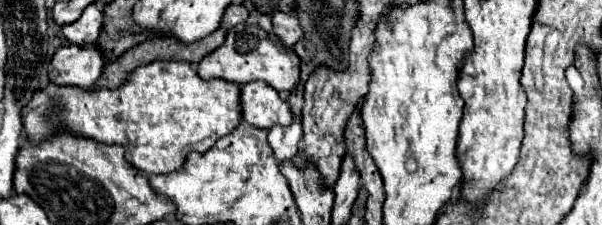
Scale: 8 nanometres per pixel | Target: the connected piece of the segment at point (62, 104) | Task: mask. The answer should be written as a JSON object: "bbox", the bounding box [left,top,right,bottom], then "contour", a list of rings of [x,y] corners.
{"bbox":[22,61,238,175],"contour":[[[154,61],[142,67],[136,67],[122,87],[118,89],[80,89],[70,85],[48,83],[44,89],[36,89],[30,103],[22,109],[22,125],[24,137],[40,145],[58,133],[74,133],[86,139],[94,139],[106,145],[122,145],[126,149],[126,161],[132,163],[144,175],[170,173],[182,167],[186,155],[190,151],[204,153],[208,151],[220,137],[232,133],[238,119],[238,87],[234,83],[226,83],[220,79],[202,81],[190,63],[180,61]]]}

